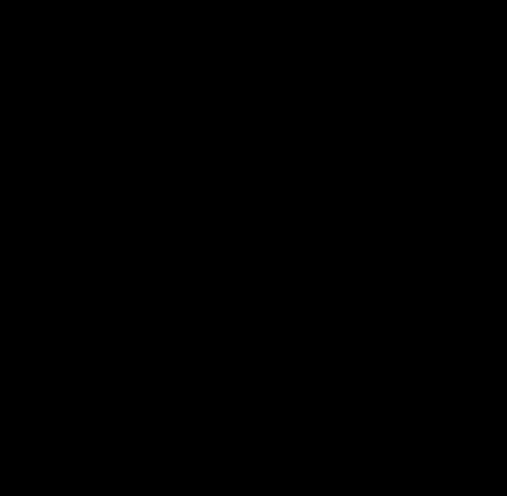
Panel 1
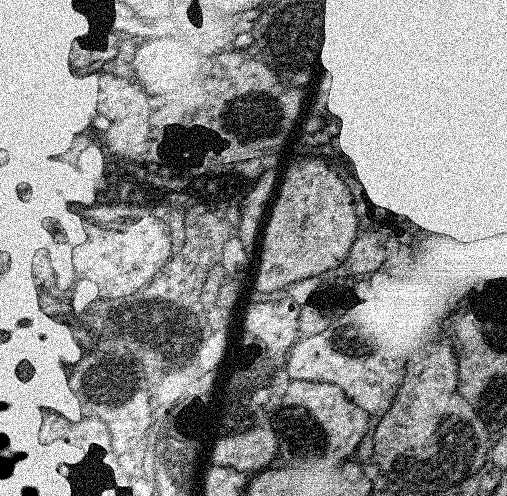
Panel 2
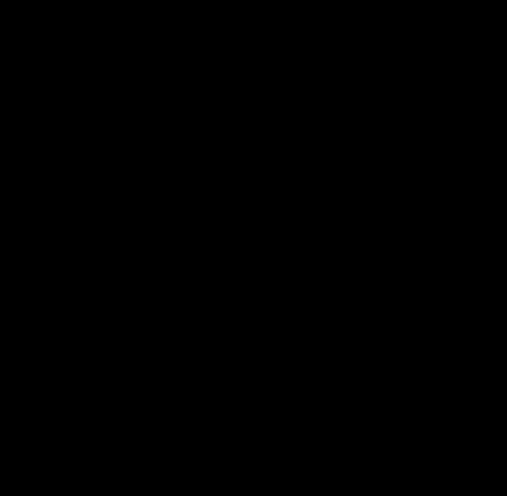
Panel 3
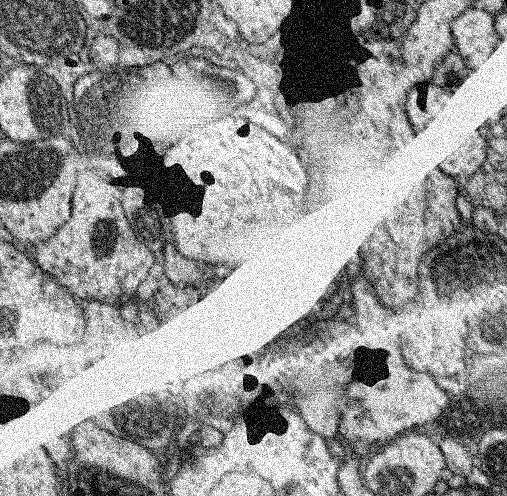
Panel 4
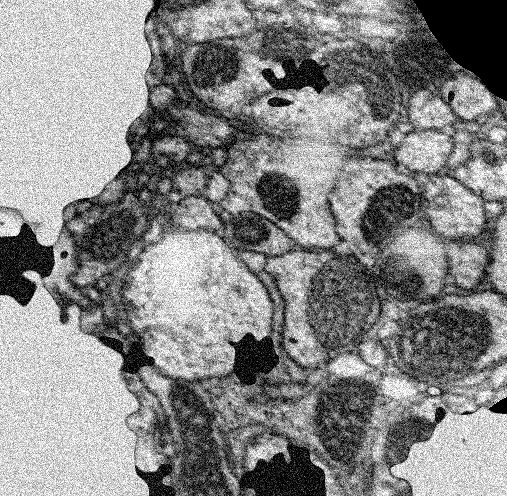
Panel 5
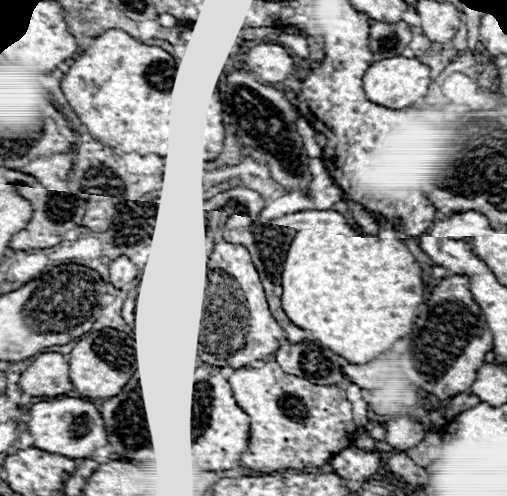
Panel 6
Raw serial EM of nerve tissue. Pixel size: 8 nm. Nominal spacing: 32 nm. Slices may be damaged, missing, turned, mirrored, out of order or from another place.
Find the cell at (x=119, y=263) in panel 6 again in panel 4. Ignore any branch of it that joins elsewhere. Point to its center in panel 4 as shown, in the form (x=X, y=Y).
(x=105, y=50)

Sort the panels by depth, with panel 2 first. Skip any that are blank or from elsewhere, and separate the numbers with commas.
2, 5, 4, 6

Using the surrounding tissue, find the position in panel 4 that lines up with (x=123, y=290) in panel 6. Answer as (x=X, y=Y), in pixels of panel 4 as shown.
(x=91, y=65)

